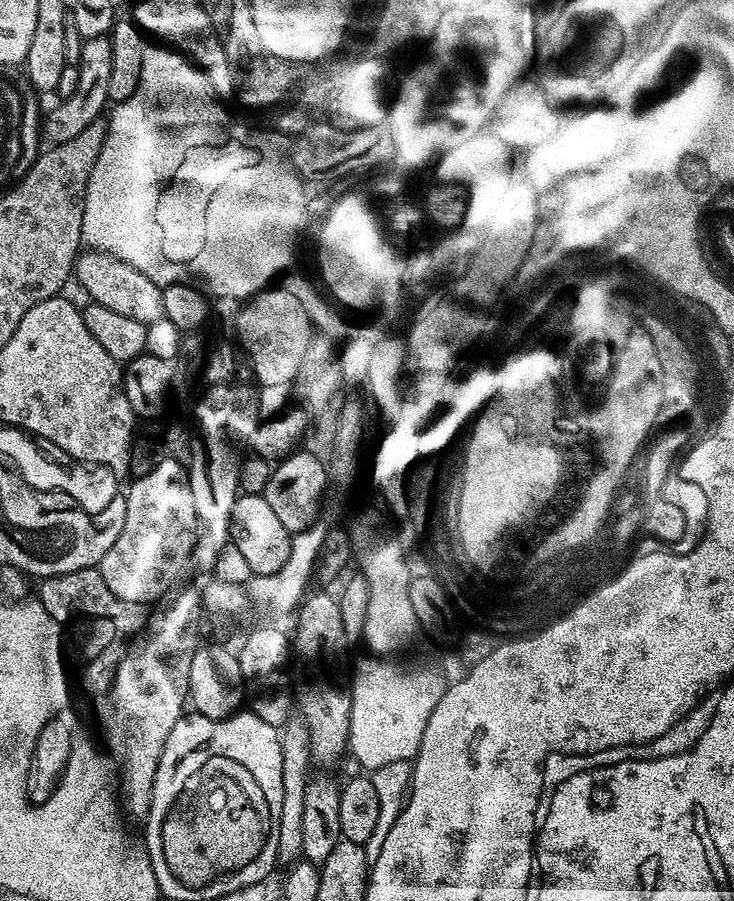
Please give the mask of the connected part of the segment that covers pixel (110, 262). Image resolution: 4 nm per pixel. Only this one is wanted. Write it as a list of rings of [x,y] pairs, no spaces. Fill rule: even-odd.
[[[91,250],[81,251],[74,265],[74,280],[84,287],[87,299],[91,303],[107,306],[109,310],[115,310],[125,318],[134,318],[135,321],[147,325],[164,319],[162,306],[164,288],[150,282],[150,278],[146,278],[144,274],[138,274],[134,266],[112,259],[110,254]]]

